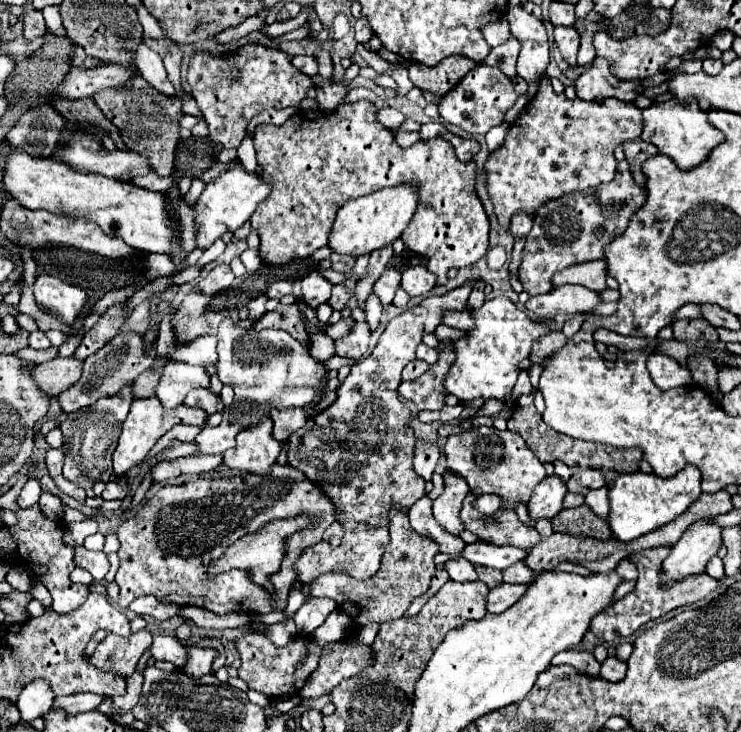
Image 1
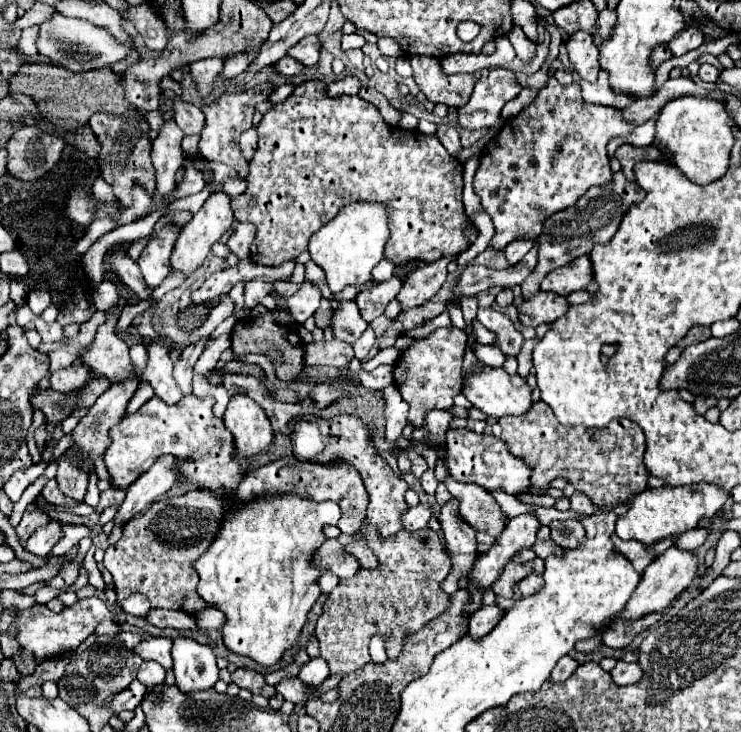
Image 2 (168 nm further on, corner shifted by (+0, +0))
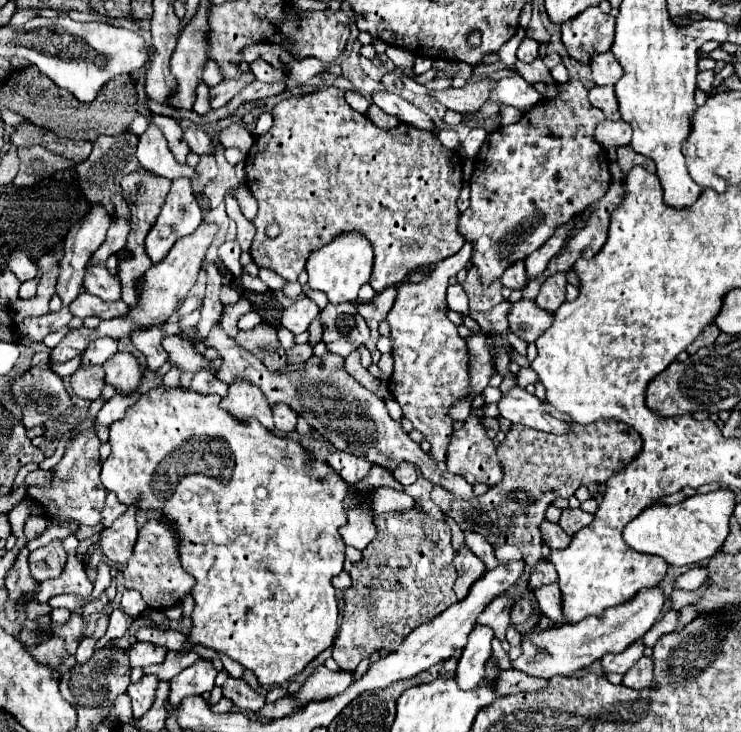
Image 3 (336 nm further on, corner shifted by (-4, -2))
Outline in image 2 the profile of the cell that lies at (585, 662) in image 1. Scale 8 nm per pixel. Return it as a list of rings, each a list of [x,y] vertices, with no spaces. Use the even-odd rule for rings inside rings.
[[[562,656],[560,660],[558,660],[558,664],[554,666],[554,670],[552,670],[552,674],[550,674],[550,682],[564,682],[564,680],[568,680],[568,676],[574,672],[578,668],[578,662],[576,660],[572,660],[570,656]]]

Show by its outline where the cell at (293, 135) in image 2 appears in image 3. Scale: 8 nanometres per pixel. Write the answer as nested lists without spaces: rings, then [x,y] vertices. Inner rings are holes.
[[[326,86],[326,88],[320,88],[316,92],[296,96],[296,98],[294,96],[286,98],[280,104],[274,106],[272,116],[274,116],[272,128],[260,136],[260,142],[256,138],[256,144],[250,148],[250,152],[246,156],[246,174],[248,174],[248,182],[246,184],[254,192],[254,196],[258,200],[258,206],[260,206],[258,214],[254,218],[256,236],[254,236],[254,242],[252,242],[252,248],[250,248],[252,260],[258,264],[258,268],[270,268],[270,270],[274,270],[276,274],[280,274],[286,280],[298,280],[298,274],[304,270],[308,252],[312,248],[324,246],[326,242],[330,242],[340,232],[356,230],[356,232],[364,234],[374,246],[374,270],[372,270],[370,284],[372,284],[372,288],[376,292],[382,292],[388,286],[398,286],[406,278],[406,274],[410,270],[414,270],[418,266],[436,264],[436,262],[456,254],[464,246],[466,240],[462,238],[462,234],[458,234],[458,214],[460,214],[460,210],[458,210],[458,204],[456,204],[458,196],[460,196],[460,190],[462,190],[462,158],[460,158],[460,154],[456,150],[444,148],[434,132],[418,130],[418,128],[408,126],[408,124],[400,124],[394,130],[386,132],[386,130],[374,126],[368,120],[368,116],[356,112],[344,100],[344,92],[340,88],[336,88],[336,86]],[[270,224],[278,224],[280,226],[280,234],[276,238],[268,238],[266,236],[266,226],[270,226]]]

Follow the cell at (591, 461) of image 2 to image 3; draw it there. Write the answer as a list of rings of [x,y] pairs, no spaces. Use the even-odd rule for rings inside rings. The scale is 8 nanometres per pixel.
[[[600,420],[588,426],[570,422],[568,432],[562,436],[514,424],[498,446],[498,460],[506,472],[500,484],[474,500],[460,500],[442,486],[434,486],[432,500],[444,514],[456,520],[460,530],[474,530],[486,536],[492,546],[518,546],[524,562],[532,566],[542,558],[540,524],[544,522],[546,508],[556,498],[570,498],[582,482],[592,498],[604,494],[608,478],[614,472],[622,472],[640,450],[640,434],[632,426],[616,420]]]

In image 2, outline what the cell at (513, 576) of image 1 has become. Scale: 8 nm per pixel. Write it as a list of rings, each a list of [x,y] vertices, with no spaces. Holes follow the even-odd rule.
[[[530,574],[530,576],[526,576],[526,578],[518,584],[522,596],[532,596],[532,594],[536,594],[542,586],[544,586],[544,578],[538,576],[538,574]]]

